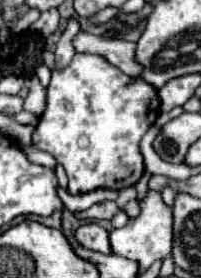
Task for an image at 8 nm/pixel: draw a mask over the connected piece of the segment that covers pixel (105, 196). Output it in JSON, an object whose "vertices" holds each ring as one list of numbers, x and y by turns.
{"vertices":[[61,186,57,188,57,194,59,198,63,200,63,206,71,212,79,212,79,210,87,210,91,208,93,204,97,202,103,202,103,200,117,200,117,192,115,190,93,190,93,192,87,192,85,196,71,196,67,190,63,190]]}

